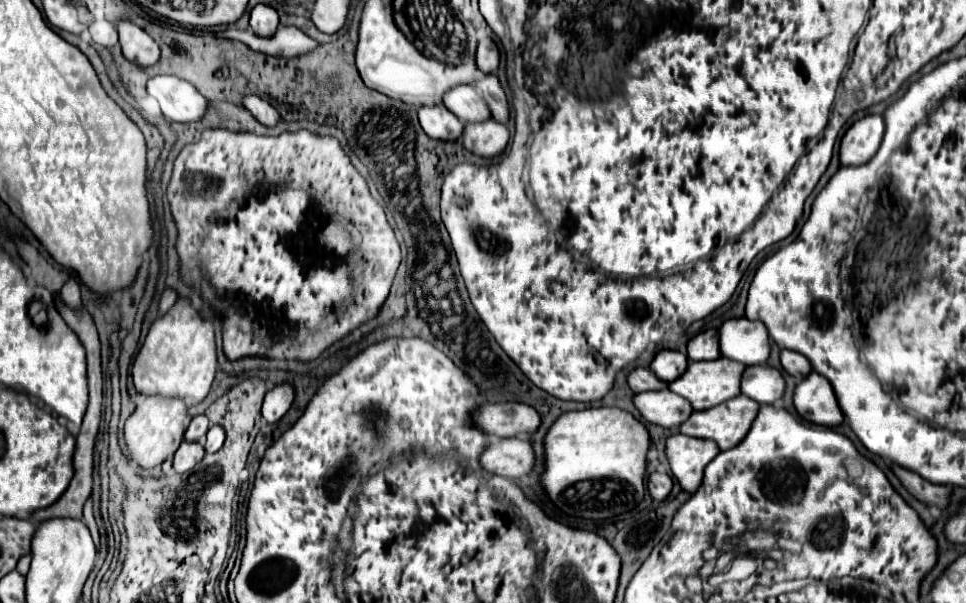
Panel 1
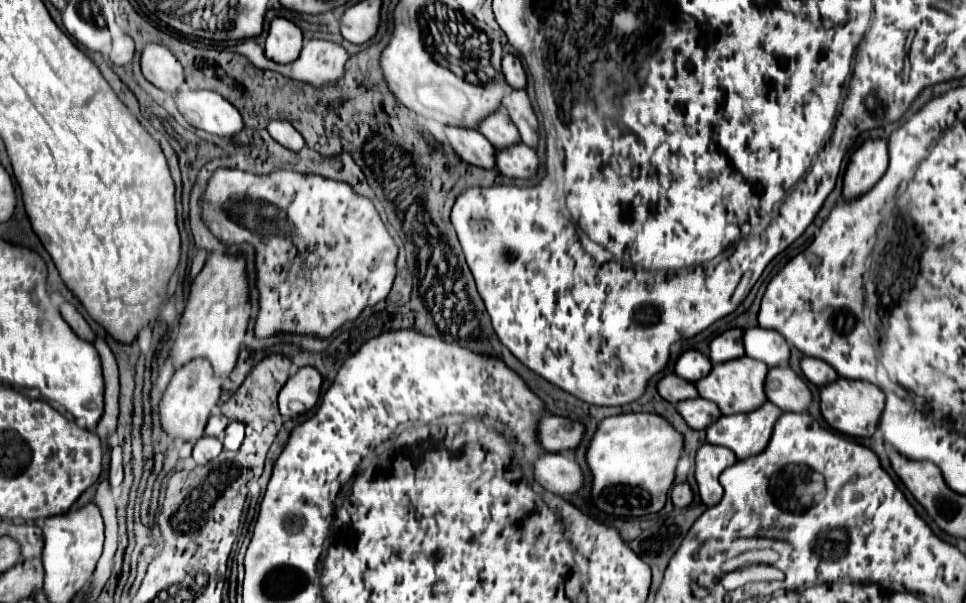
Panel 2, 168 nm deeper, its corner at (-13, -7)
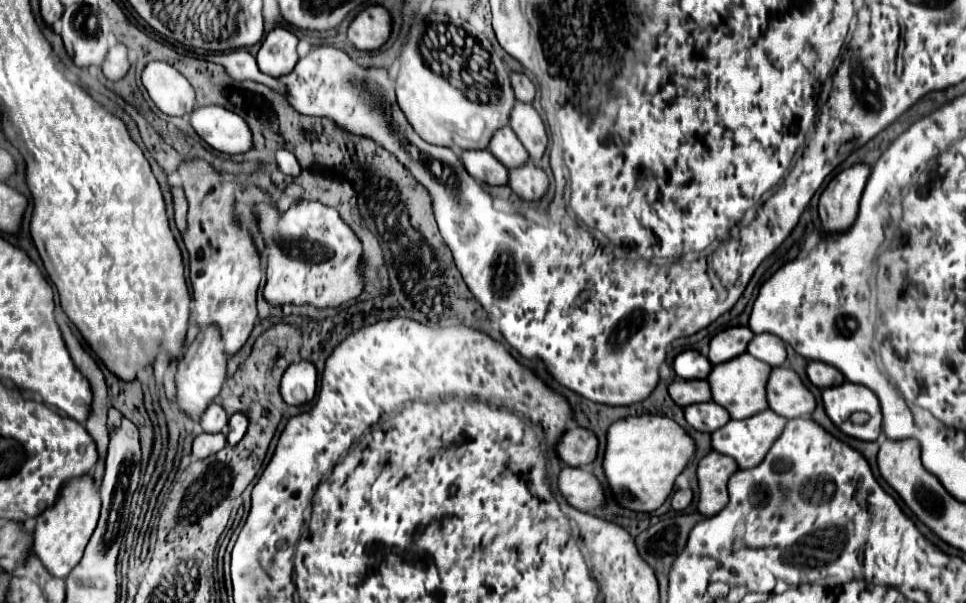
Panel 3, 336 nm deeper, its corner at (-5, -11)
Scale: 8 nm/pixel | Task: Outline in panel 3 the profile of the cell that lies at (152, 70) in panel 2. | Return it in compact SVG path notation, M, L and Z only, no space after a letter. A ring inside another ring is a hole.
M152 61L142 73L142 83L164 115L184 117L190 115L196 105L194 87L188 79L164 61Z

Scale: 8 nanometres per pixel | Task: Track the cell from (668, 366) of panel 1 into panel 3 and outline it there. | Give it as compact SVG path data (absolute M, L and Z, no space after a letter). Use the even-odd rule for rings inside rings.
M688 349L674 359L674 371L682 379L706 379L712 371L712 363L698 351Z

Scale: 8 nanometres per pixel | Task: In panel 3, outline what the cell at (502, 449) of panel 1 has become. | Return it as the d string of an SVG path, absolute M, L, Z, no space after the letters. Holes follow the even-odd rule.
M564 467L558 477L558 487L566 501L580 511L594 511L606 505L606 495L590 467Z

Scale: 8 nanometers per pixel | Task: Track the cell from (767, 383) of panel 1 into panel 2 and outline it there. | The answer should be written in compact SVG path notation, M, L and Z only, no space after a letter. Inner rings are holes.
M774 367L766 375L764 385L766 399L780 407L782 411L804 413L812 401L812 393L802 377L798 377L790 367Z

